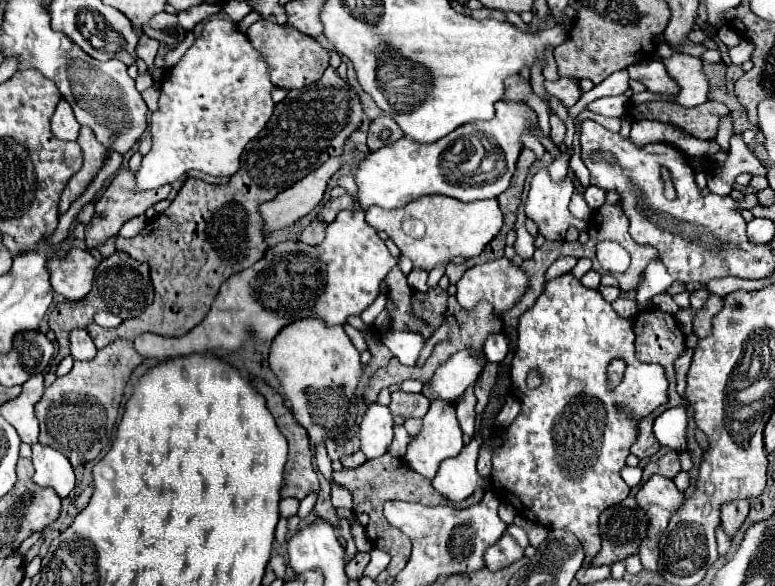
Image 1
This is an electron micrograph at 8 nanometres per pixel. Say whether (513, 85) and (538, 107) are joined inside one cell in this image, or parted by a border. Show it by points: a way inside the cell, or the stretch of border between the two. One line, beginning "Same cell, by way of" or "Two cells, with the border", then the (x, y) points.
Same cell, by way of (526, 95)

